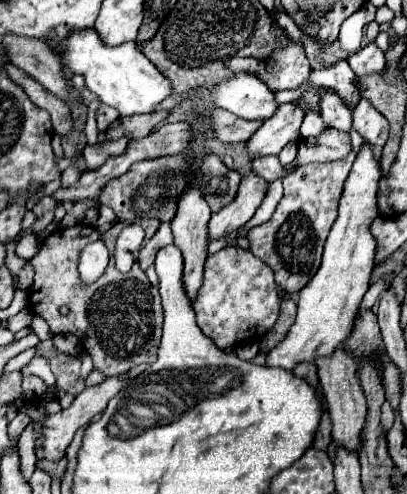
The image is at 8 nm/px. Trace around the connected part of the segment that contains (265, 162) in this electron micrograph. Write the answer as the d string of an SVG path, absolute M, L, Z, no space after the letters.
M264 156L258 160L252 160L252 170L262 176L266 182L274 182L274 180L284 180L286 178L286 170L280 164L278 156Z

